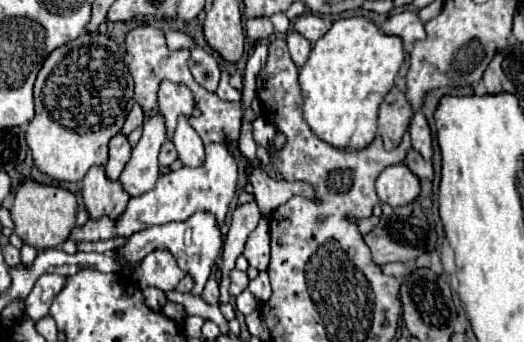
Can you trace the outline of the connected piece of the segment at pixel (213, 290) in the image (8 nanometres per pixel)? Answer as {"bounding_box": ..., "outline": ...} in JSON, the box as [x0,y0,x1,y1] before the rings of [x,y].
{"bounding_box":[201,279,219,305],"outline":[[[209,279],[209,281],[207,281],[201,297],[203,297],[203,301],[207,301],[209,305],[217,305],[217,303],[219,303],[219,285],[217,285],[215,279]]]}

